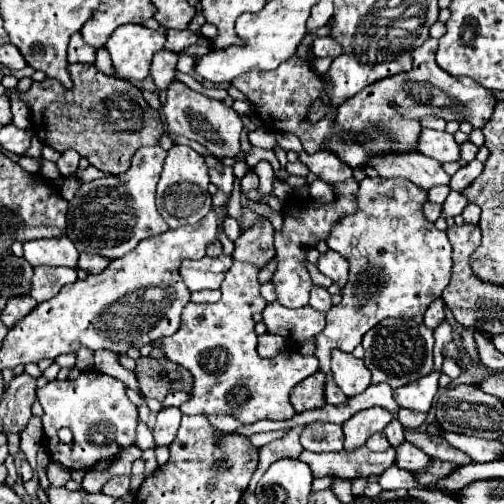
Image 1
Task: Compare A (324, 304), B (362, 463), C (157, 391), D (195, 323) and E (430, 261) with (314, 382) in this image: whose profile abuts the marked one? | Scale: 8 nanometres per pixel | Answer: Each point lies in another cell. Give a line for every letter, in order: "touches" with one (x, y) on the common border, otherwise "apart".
A: apart
B: apart
C: apart
D: touches (294, 386)
E: touches (323, 385)

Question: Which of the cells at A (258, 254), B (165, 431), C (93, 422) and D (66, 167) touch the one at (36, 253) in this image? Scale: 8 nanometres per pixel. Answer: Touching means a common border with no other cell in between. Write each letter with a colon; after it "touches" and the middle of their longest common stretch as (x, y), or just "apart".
A: apart
B: apart
C: apart
D: apart

